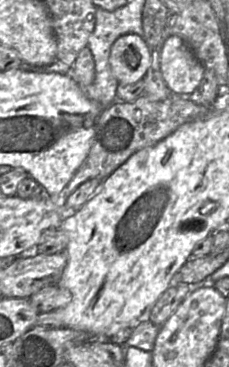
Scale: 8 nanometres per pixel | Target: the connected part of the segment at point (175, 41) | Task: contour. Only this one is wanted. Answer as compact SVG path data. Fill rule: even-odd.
M178 35L168 36L161 47L160 69L171 95L188 96L199 85L205 67Z

